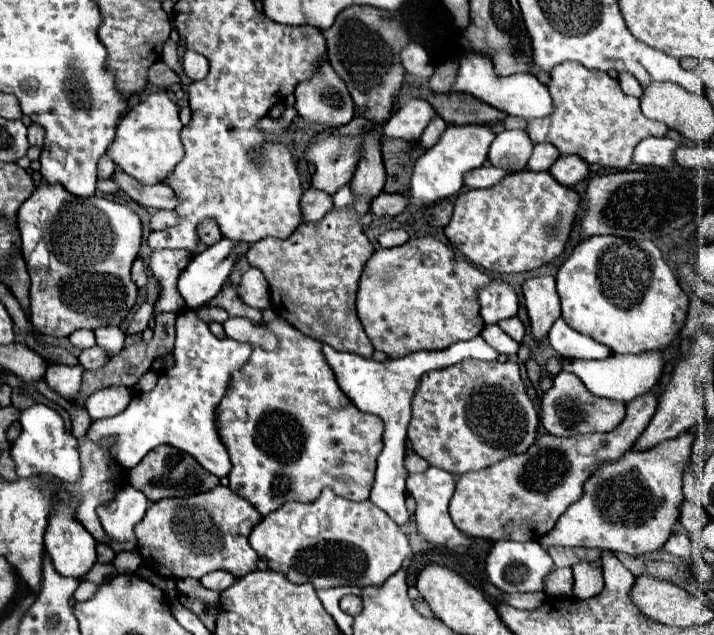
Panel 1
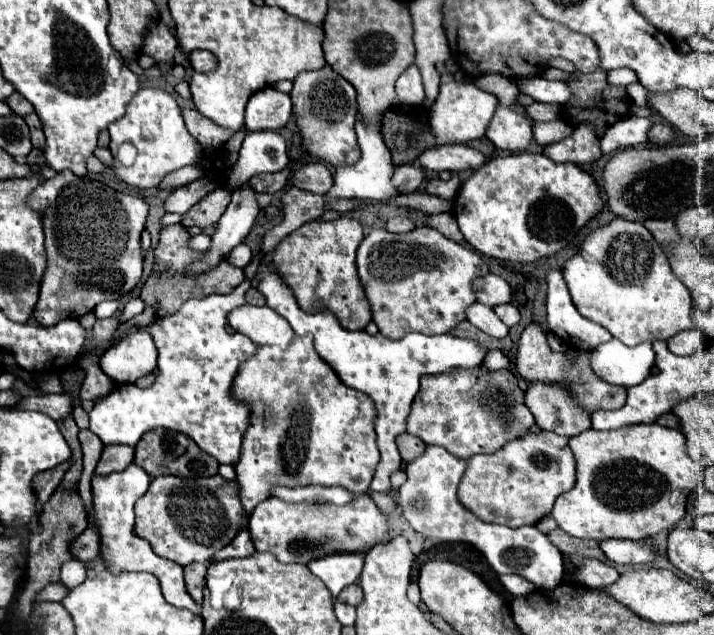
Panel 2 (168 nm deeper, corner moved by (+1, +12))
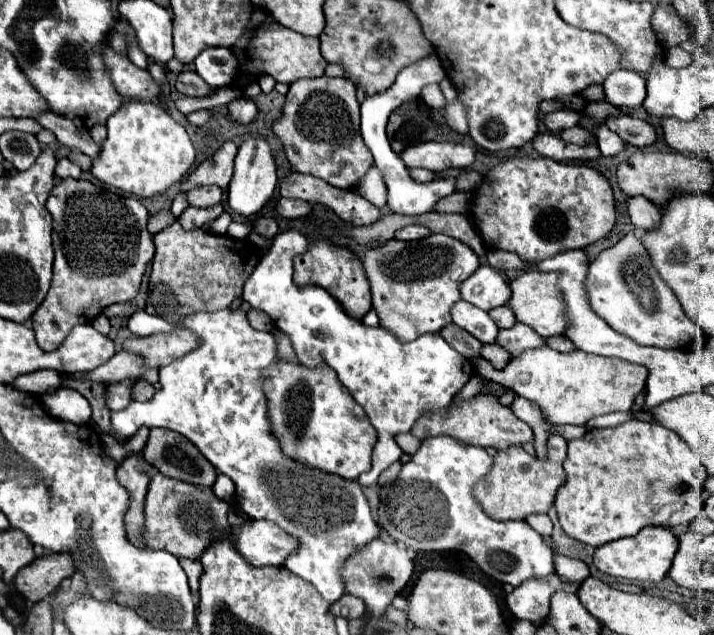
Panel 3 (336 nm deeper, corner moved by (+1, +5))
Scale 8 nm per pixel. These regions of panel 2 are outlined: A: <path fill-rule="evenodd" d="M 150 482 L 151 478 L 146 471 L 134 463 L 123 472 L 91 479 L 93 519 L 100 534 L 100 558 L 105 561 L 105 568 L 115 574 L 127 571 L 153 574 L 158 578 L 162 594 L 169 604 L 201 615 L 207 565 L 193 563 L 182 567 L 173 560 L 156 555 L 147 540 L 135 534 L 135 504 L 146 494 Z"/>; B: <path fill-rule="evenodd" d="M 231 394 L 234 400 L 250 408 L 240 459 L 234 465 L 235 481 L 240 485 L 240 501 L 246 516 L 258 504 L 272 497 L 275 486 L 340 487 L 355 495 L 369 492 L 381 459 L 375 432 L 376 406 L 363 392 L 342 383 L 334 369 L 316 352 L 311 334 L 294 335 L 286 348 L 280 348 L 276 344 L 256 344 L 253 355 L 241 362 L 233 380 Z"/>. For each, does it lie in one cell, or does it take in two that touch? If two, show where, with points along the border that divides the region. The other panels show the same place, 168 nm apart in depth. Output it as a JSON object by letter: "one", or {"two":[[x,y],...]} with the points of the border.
{"A":{"two":[[183,567],[182,575],[185,590],[200,605]]},"B":"one"}

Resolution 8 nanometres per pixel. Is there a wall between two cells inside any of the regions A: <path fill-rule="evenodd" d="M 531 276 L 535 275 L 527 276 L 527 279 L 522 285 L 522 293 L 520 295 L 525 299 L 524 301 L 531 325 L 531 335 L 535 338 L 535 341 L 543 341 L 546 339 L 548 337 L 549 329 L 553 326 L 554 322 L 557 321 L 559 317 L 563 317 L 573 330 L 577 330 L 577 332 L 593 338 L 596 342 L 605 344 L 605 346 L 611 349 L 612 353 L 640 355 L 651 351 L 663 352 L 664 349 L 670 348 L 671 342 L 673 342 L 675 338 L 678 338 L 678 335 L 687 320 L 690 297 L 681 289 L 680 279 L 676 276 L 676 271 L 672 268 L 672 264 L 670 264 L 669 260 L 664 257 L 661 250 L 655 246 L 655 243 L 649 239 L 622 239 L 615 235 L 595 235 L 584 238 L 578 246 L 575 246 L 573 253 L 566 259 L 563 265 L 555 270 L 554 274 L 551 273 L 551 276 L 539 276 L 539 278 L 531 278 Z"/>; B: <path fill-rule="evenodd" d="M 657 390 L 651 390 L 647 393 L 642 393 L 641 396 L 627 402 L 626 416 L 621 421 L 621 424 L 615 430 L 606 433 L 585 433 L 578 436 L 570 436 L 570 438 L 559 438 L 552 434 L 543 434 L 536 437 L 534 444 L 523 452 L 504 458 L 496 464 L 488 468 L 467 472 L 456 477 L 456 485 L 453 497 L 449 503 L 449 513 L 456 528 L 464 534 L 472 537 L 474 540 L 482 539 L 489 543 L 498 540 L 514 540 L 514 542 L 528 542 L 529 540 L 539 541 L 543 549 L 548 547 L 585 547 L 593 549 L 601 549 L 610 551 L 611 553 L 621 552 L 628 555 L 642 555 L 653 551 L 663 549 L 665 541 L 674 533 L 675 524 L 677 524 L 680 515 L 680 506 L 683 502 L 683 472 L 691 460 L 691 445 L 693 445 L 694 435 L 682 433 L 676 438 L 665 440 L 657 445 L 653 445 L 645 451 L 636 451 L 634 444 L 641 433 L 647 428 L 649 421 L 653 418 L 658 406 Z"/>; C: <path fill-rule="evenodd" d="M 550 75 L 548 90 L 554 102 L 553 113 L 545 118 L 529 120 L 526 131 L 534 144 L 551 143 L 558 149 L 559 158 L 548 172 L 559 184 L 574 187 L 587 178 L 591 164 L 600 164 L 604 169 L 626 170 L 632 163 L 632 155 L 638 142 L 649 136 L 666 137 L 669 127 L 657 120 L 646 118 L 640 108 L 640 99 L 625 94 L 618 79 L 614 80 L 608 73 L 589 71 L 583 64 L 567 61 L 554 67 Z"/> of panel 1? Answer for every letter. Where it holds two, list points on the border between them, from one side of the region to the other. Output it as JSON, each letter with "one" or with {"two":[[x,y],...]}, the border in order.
{"A":{"two":[[554,273],[555,288],[559,297],[562,316]]},"B":{"two":[[633,447],[629,447],[614,460],[603,461],[585,480],[580,497],[538,540]]},"C":{"two":[[560,155],[576,154],[590,164]]}}

